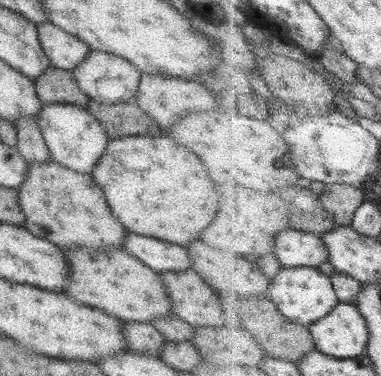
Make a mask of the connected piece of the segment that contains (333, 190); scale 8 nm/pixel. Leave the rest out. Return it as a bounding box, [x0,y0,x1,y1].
[319,184,365,226]

